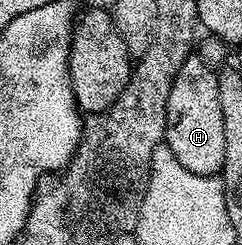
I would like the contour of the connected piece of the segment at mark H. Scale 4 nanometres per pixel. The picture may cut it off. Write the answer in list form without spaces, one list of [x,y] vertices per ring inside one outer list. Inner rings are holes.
[[[197,53],[189,56],[185,65],[181,65],[173,81],[173,89],[169,89],[165,145],[173,149],[173,157],[177,157],[177,161],[181,161],[181,165],[185,165],[189,173],[218,176],[223,170],[225,161],[224,120],[221,115],[218,74],[216,68],[205,65],[205,61]]]

